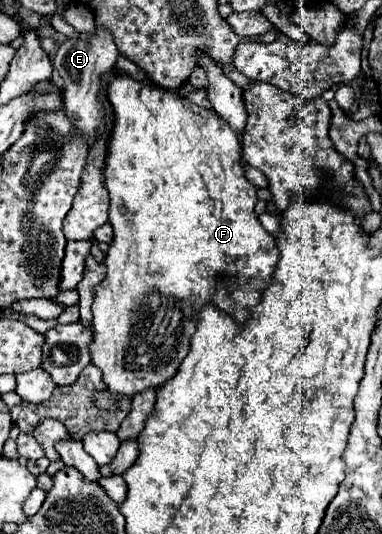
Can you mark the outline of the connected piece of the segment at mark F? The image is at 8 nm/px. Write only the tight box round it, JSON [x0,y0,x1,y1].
[90,75,278,411]

